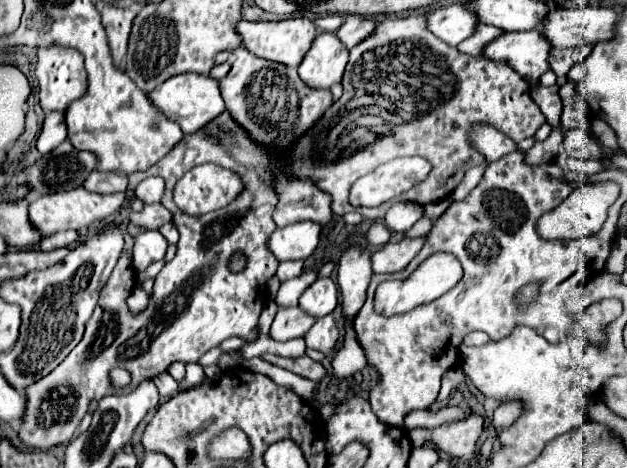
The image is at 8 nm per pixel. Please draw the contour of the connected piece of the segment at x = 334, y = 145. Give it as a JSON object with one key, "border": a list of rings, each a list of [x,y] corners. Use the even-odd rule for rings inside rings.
{"border":[[[419,16],[385,18],[377,26],[377,32],[369,36],[369,40],[363,40],[361,44],[357,44],[357,48],[351,50],[349,64],[345,68],[341,84],[343,84],[343,96],[327,108],[327,112],[317,120],[317,124],[313,124],[313,128],[309,128],[309,132],[299,136],[285,150],[275,150],[255,142],[249,136],[249,132],[231,118],[229,110],[225,110],[217,118],[207,122],[199,132],[185,134],[183,140],[177,144],[177,148],[173,148],[173,152],[169,152],[169,156],[165,156],[161,164],[155,164],[153,168],[149,168],[149,172],[137,172],[129,176],[127,192],[133,192],[135,186],[149,176],[155,174],[161,176],[165,180],[165,194],[161,204],[167,210],[171,210],[173,186],[185,172],[189,172],[197,164],[221,162],[221,166],[239,174],[243,182],[243,194],[239,194],[229,206],[203,216],[185,216],[175,208],[173,224],[179,230],[177,254],[157,274],[153,294],[149,298],[149,308],[139,316],[133,316],[125,304],[125,298],[131,294],[131,288],[135,286],[136,272],[132,266],[131,256],[124,252],[121,254],[109,278],[109,284],[99,294],[99,304],[87,322],[83,340],[69,352],[69,356],[51,374],[47,374],[43,380],[31,384],[25,390],[27,406],[19,424],[19,438],[25,442],[25,446],[47,450],[57,444],[67,444],[69,442],[67,438],[73,438],[91,400],[101,400],[111,394],[135,390],[143,380],[151,380],[157,374],[167,372],[171,362],[185,362],[185,364],[197,362],[205,352],[217,348],[223,340],[231,336],[241,336],[247,342],[253,342],[257,338],[257,318],[268,301],[268,288],[265,282],[276,274],[279,266],[279,261],[265,248],[265,240],[277,228],[272,218],[273,210],[279,200],[277,192],[273,190],[275,178],[287,176],[291,180],[311,180],[331,196],[331,210],[337,218],[343,218],[343,214],[355,210],[367,216],[369,220],[383,220],[391,202],[381,204],[377,208],[353,208],[349,204],[349,188],[357,178],[365,176],[367,172],[373,172],[377,166],[385,164],[387,160],[393,160],[395,156],[423,156],[433,166],[431,184],[415,186],[415,194],[409,194],[409,202],[415,204],[437,202],[451,194],[451,190],[463,180],[469,168],[479,166],[483,162],[483,156],[475,152],[467,142],[467,128],[473,122],[493,124],[497,130],[501,130],[515,142],[533,136],[545,122],[545,116],[541,114],[539,106],[529,96],[529,84],[525,78],[513,72],[507,64],[461,54],[457,48],[445,44],[443,40],[437,40],[437,36],[425,30],[423,18]],[[235,250],[247,254],[247,268],[241,274],[231,274],[227,270],[227,260]],[[113,366],[123,366],[131,372],[133,380],[129,388],[113,390],[113,386],[109,384],[109,370]]]}

